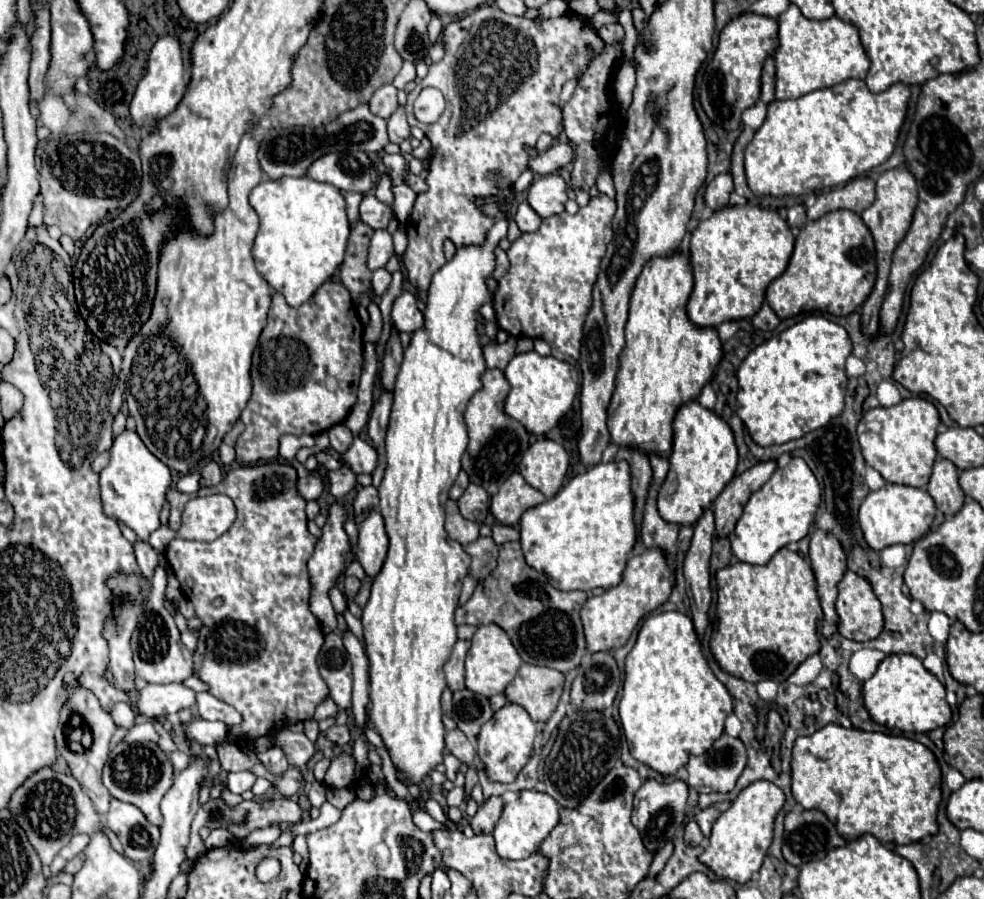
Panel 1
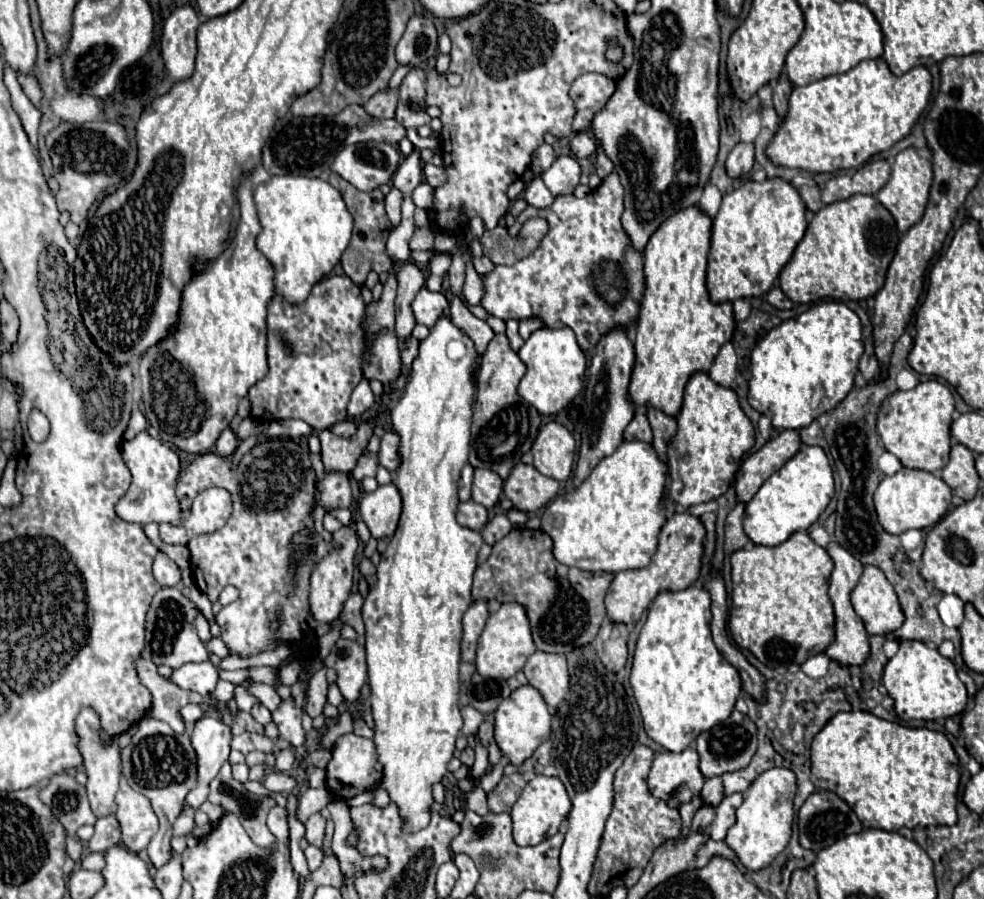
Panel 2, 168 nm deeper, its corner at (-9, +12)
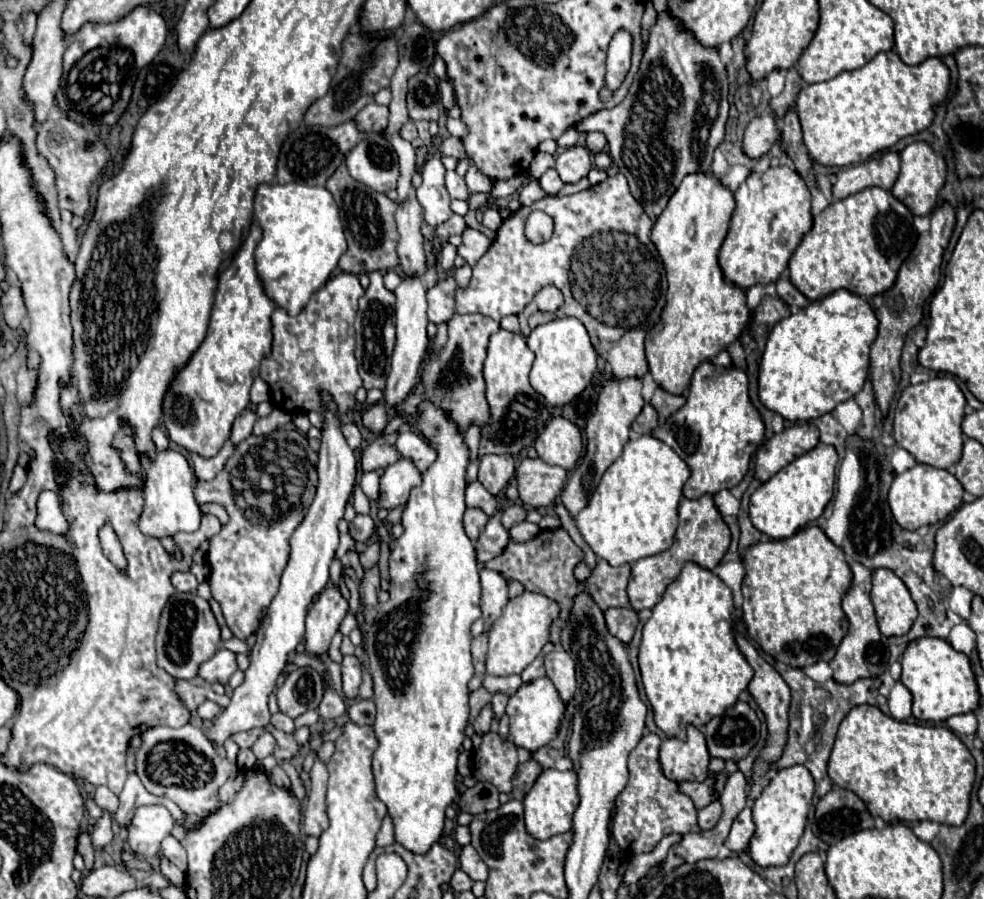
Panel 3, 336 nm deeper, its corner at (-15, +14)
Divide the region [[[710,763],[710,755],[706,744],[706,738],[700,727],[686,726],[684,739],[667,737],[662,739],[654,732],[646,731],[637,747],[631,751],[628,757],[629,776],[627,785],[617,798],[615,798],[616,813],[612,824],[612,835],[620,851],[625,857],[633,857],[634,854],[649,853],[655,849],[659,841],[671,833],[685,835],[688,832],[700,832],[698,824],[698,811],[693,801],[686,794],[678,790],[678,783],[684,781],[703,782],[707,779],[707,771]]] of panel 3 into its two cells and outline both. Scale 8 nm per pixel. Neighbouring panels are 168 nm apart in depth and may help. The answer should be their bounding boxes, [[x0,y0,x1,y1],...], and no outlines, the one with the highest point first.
[[660,725,710,783],[612,731,700,857]]

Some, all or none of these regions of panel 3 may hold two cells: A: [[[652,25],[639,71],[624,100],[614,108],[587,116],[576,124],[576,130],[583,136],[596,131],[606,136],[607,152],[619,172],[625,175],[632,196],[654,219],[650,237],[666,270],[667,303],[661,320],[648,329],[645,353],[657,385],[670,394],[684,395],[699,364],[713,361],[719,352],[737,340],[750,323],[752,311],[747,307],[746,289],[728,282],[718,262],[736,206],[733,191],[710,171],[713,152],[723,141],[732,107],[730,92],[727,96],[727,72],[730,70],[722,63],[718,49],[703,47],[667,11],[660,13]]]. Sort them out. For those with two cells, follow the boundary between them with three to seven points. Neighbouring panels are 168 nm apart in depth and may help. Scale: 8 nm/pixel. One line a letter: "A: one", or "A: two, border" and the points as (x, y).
A: two, border (709, 171), (697, 171), (685, 175), (656, 219)

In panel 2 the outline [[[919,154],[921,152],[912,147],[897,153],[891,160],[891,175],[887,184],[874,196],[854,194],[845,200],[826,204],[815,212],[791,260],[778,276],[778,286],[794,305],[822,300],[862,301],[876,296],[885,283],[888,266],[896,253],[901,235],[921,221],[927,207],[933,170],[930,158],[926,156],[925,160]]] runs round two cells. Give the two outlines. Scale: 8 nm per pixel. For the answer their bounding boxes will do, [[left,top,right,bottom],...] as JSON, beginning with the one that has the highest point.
[[874,147,933,235],[777,194,901,304]]

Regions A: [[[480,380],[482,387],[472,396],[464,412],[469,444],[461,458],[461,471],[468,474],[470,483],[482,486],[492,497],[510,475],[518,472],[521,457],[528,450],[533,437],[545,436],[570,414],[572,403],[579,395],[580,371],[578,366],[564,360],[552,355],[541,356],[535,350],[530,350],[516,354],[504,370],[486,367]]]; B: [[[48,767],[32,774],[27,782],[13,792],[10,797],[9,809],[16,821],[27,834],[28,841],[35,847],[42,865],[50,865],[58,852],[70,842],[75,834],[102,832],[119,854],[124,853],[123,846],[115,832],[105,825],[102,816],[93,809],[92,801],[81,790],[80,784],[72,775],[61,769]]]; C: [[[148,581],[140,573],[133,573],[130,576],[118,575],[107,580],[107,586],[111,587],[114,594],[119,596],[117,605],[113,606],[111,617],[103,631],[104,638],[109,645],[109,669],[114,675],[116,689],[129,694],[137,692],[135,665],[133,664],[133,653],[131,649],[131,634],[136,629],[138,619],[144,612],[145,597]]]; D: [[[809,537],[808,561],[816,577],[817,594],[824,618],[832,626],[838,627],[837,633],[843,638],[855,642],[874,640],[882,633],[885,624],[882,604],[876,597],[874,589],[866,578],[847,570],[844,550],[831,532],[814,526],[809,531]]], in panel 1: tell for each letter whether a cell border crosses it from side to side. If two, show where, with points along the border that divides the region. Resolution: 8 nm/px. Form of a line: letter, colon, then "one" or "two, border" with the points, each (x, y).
A: two, border (503, 370), (505, 379), (510, 386), (504, 403), (504, 411), (533, 436)
B: one
C: one
D: two, border (847, 570), (836, 586), (837, 597), (834, 606), (839, 617), (838, 626)

